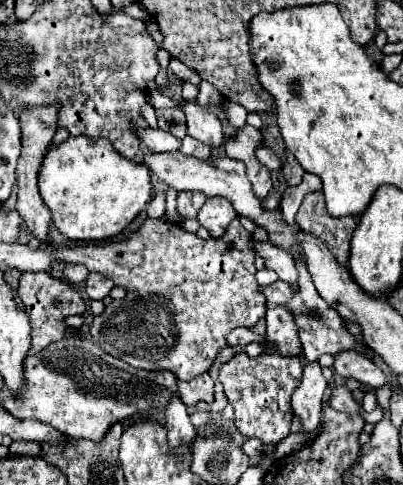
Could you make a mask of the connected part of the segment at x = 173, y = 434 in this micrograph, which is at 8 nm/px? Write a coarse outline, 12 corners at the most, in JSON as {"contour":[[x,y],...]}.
{"contour":[[179,397],[169,401],[165,427],[171,449],[189,447],[197,429]]}

